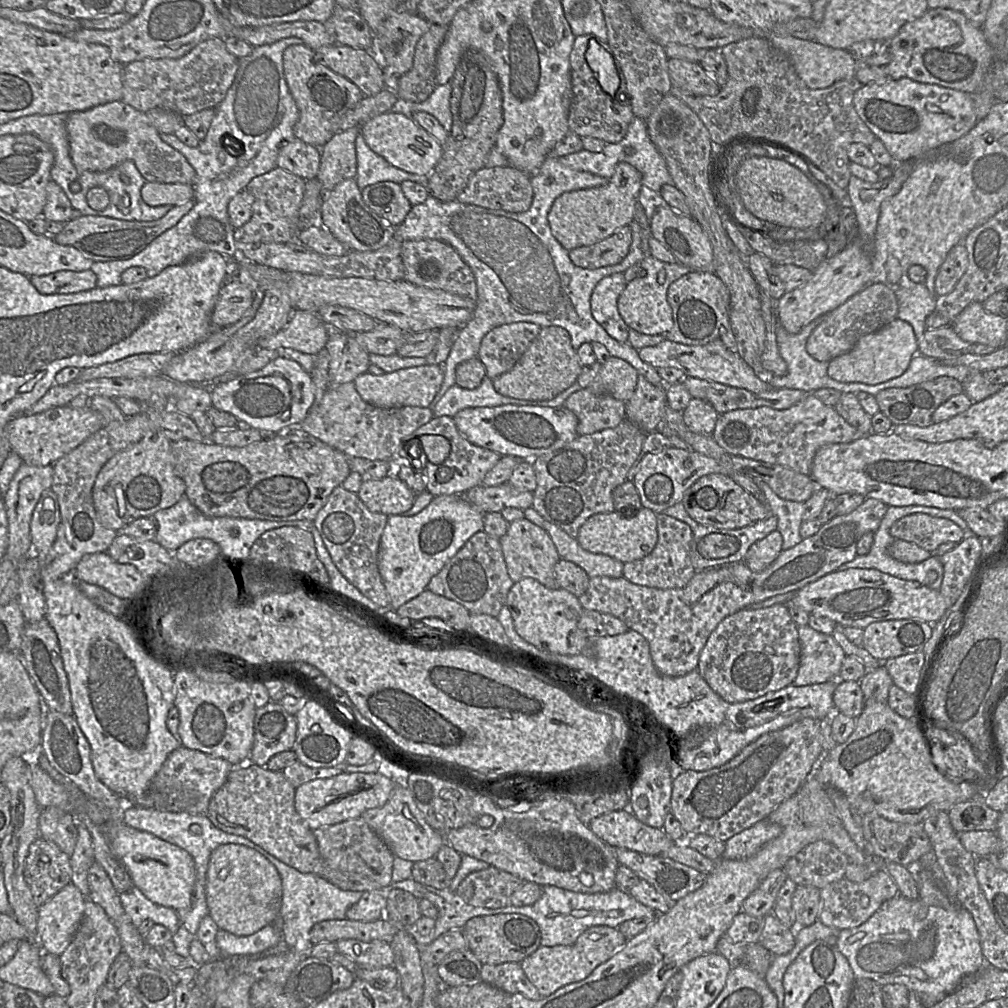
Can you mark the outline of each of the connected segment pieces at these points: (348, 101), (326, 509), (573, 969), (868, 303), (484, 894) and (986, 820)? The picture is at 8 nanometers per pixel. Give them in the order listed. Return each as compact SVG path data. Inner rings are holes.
M306 44L288 47L283 54L284 75L299 110L294 135L318 148L340 131L343 116L363 97L361 90L347 78L335 73L316 60L315 50Z
M341 485L334 488L326 504L317 513L313 525L321 535L325 547L340 573L365 597L380 607L390 604L378 570L380 539L388 516L371 512L357 494Z
M592 926L580 934L571 945L540 946L520 965L540 995L547 997L563 986L585 979L597 966L610 959L626 941L627 939L617 928Z
M882 283L868 284L859 293L825 314L825 319L808 337L806 350L814 359L829 362L851 351L862 336L878 331L896 319L897 313L898 301L894 291Z
M489 866L465 877L455 893L468 905L496 909L510 906L511 895L524 883L515 875Z
M983 797L953 805L948 811L950 824L956 833L967 831L994 831L1000 812L988 807Z

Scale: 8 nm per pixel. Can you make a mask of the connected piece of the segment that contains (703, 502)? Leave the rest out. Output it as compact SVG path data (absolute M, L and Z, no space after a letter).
M709 474L698 479L685 493L682 504L700 525L735 530L764 520L770 513L764 501L748 493L724 474Z

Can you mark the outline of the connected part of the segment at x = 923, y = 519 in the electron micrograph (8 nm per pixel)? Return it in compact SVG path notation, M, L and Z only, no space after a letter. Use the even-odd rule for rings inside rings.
M913 513L895 521L889 529L891 536L912 542L932 552L945 542L959 543L964 531L953 521L925 513Z

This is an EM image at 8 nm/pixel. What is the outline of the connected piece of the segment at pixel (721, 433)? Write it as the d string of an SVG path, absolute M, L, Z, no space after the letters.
M807 394L800 402L783 410L763 406L719 414L711 436L731 456L777 464L810 475L813 459L819 448L827 444L850 443L865 435L848 424L834 407L825 405L814 394Z

